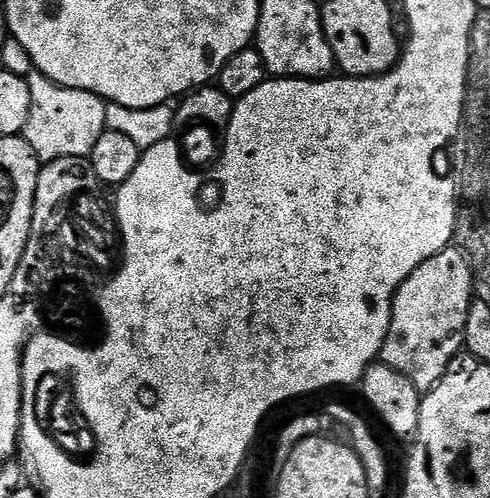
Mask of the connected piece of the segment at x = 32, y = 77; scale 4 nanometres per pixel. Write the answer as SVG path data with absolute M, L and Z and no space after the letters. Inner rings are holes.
M37 70L31 72L28 79L32 90L32 110L28 114L24 139L28 146L32 146L39 161L89 157L96 142L100 142L103 132L107 131L107 101L88 90L67 88Z

